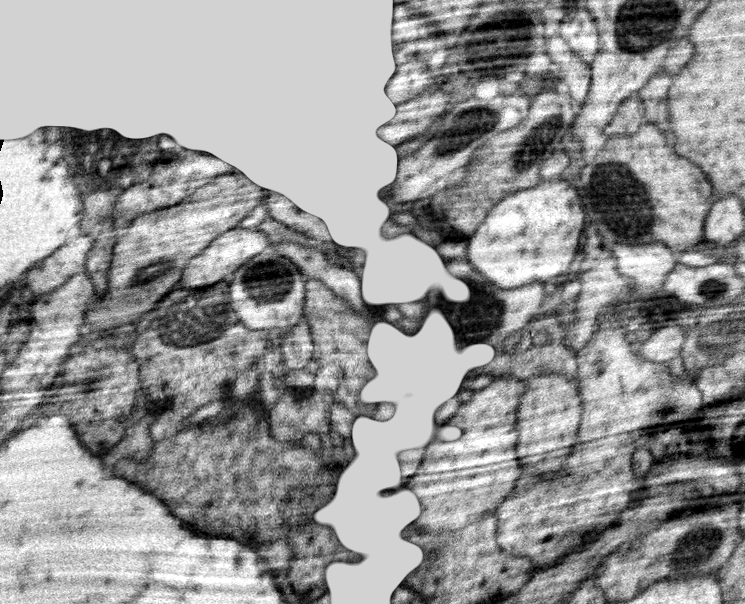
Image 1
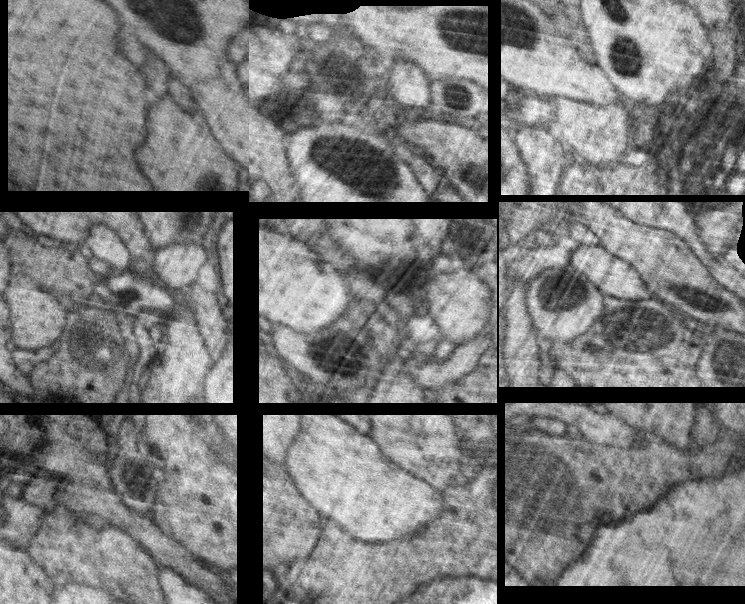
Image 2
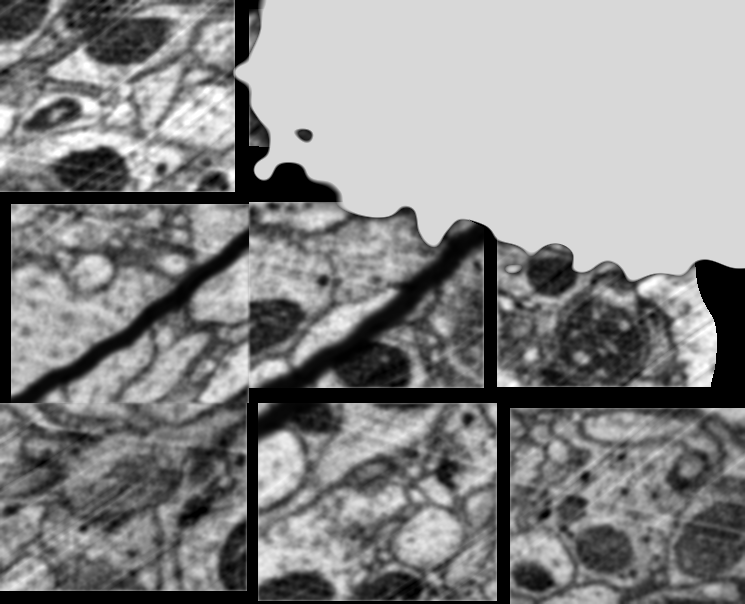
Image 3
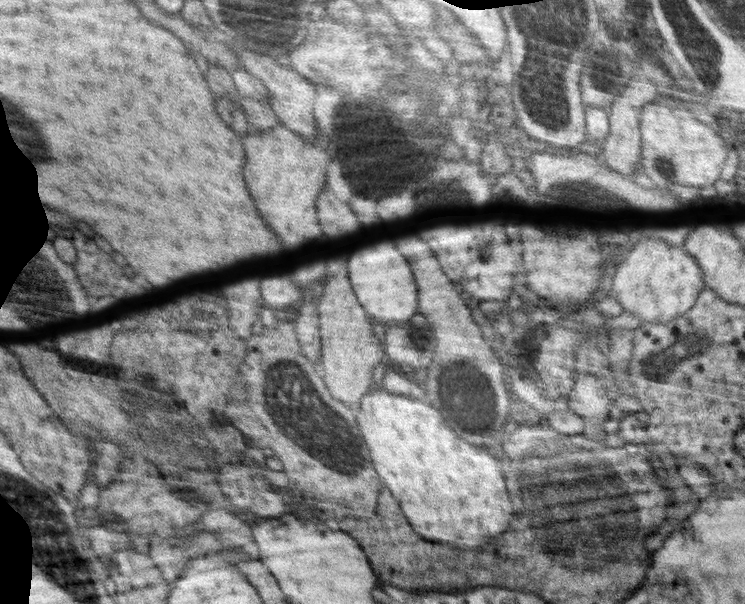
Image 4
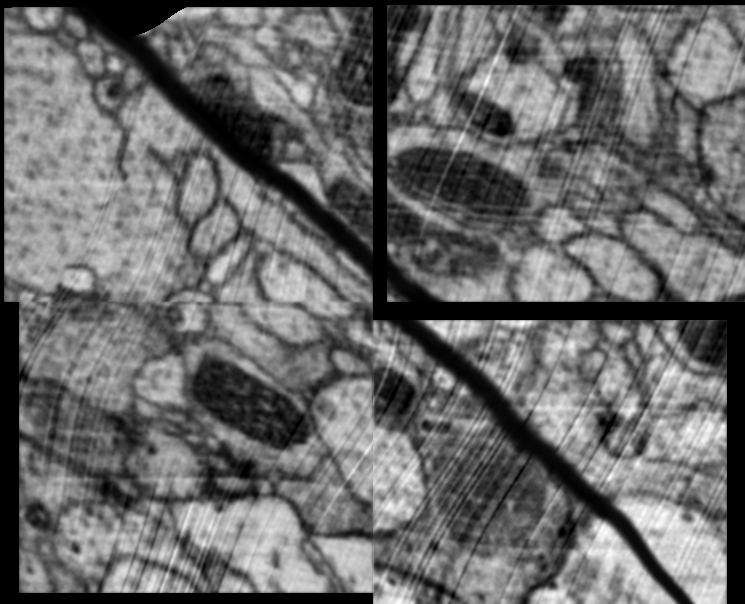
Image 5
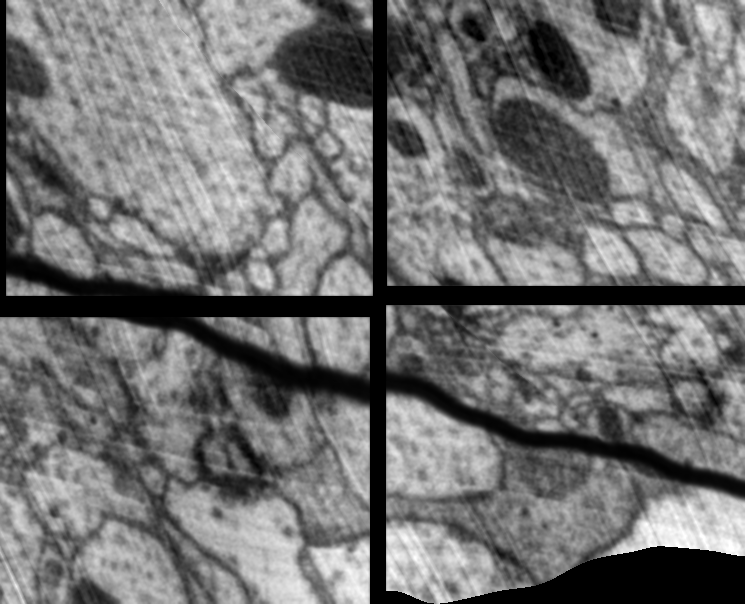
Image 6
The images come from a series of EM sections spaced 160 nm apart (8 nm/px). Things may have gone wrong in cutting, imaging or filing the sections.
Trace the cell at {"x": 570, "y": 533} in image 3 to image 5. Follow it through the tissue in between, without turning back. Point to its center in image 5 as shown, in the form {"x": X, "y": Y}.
{"x": 569, "y": 426}

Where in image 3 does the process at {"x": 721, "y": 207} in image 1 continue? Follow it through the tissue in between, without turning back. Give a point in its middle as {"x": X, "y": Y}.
{"x": 94, "y": 270}

